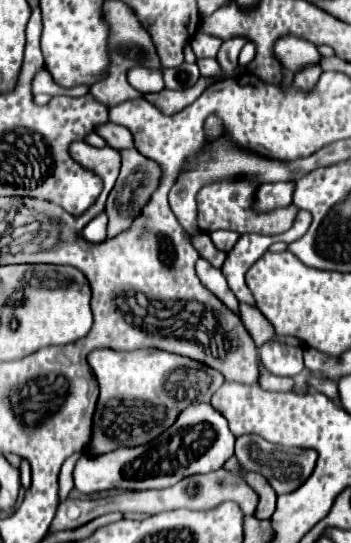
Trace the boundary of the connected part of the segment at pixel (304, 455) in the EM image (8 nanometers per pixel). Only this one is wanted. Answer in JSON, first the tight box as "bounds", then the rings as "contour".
{"bounds":[236,434,316,494],"contour":[[[252,434],[252,436],[248,436],[248,440],[236,440],[236,458],[240,460],[240,464],[246,470],[264,474],[276,494],[286,494],[286,492],[294,492],[298,486],[302,486],[306,482],[306,478],[312,474],[316,452],[302,450],[302,448],[282,448],[282,446],[270,444],[264,438]]]}

